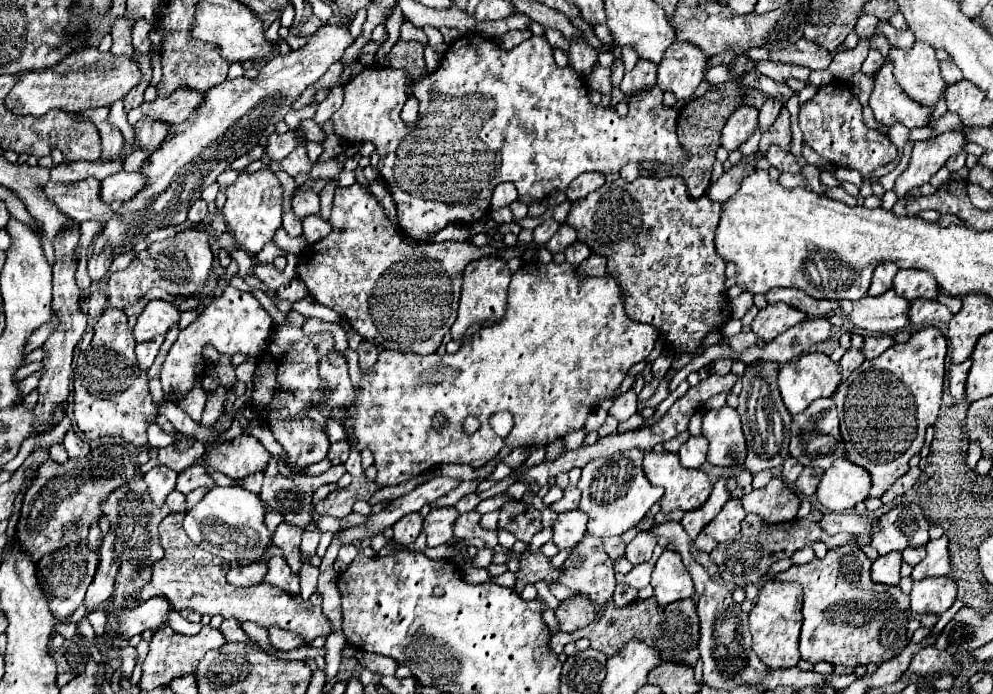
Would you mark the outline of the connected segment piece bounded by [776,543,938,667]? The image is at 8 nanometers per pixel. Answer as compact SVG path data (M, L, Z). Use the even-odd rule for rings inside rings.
M848 543L836 549L828 549L824 559L812 559L806 565L792 565L788 571L782 571L776 575L778 581L794 581L804 587L804 623L802 623L802 635L800 635L800 655L806 661L828 661L832 665L868 665L868 663L884 663L896 655L910 643L912 633L918 627L934 627L938 623L938 615L924 615L924 617L912 617L910 611L910 597L900 587L888 587L884 583L876 583L870 577L872 561L866 557L866 553L856 545Z

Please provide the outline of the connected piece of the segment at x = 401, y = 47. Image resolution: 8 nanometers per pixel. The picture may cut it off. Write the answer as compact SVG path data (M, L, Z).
M400 40L388 53L388 65L403 69L411 79L424 77L428 73L424 63L424 45L418 41Z

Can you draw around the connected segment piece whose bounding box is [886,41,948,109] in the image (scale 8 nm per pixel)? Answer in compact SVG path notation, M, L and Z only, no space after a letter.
M916 41L910 51L892 49L888 59L894 63L894 77L910 99L924 107L936 107L940 99L946 99L946 81L940 73L940 61L934 47Z

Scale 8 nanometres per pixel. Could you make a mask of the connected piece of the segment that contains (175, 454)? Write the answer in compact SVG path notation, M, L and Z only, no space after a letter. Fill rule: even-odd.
M197 440L194 447L190 447L186 451L178 451L176 447L160 449L158 451L158 463L166 463L168 467L188 467L202 455L204 455L204 445Z

